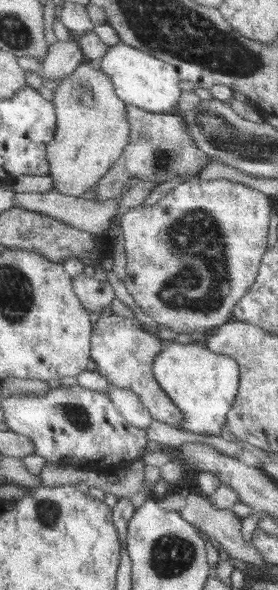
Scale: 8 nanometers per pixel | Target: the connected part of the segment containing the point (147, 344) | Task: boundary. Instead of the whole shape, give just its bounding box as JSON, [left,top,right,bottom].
[91,314,181,428]

